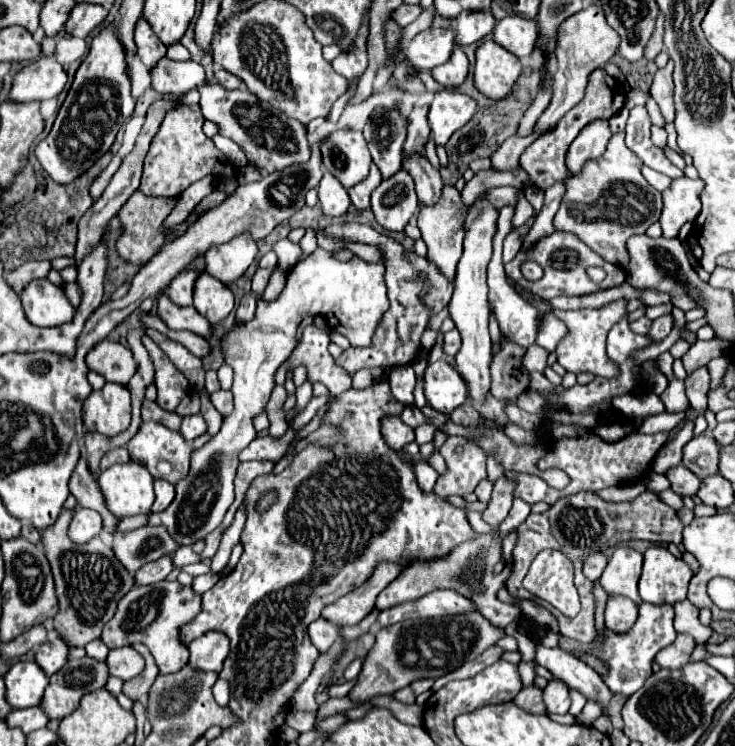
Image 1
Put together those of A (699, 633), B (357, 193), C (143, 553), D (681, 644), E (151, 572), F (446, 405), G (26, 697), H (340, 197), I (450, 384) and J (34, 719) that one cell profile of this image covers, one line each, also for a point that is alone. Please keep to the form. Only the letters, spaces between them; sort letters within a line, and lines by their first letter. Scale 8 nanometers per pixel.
A
B
C
D
E
F I
G
H
J

